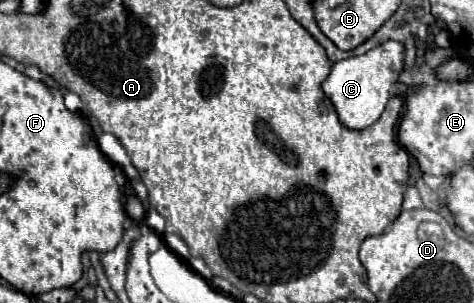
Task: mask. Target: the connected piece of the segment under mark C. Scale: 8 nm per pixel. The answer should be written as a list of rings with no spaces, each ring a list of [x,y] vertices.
[[[389,40],[363,56],[349,56],[333,64],[321,88],[325,96],[333,102],[343,126],[351,130],[363,130],[379,120],[387,100],[391,98],[391,86],[397,82],[399,72],[403,70],[403,52],[405,48],[401,42]]]

